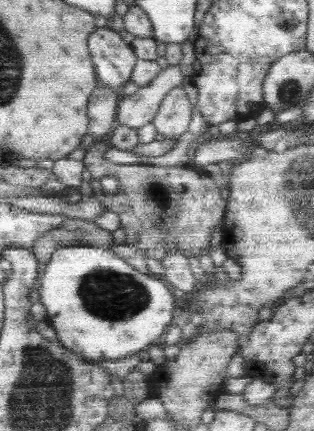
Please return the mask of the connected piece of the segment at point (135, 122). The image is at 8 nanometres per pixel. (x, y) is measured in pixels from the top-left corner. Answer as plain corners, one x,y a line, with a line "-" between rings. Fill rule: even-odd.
179,64
169,65
149,83
131,96
121,96
117,105
116,125
134,128
144,127
153,120
160,102
174,87
182,83
184,76

